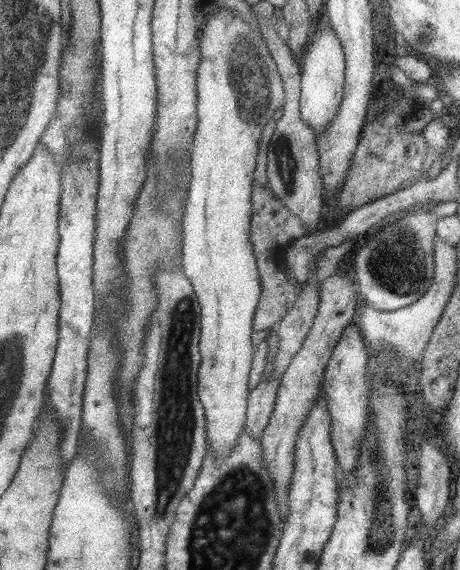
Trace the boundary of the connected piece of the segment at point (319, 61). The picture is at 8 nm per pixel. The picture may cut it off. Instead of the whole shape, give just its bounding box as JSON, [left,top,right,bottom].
[300,26,346,131]

